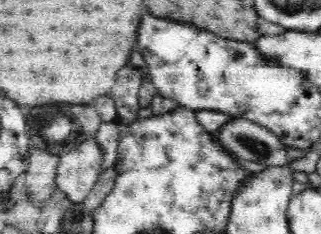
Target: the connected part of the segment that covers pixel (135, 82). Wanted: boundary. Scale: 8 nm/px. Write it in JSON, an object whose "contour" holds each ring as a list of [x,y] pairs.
{"contour":[[[136,50],[130,56],[126,68],[118,72],[118,80],[110,90],[109,97],[117,108],[117,119],[121,122],[134,122],[140,106],[139,90],[148,77],[148,65]]]}

